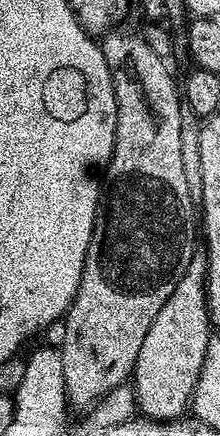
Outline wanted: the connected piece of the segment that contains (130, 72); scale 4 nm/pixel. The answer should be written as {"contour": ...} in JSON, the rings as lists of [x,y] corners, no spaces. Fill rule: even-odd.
{"contour":[[[117,26],[103,37],[102,47],[104,57],[109,62],[114,62],[116,101],[118,102],[118,122],[116,123],[116,141],[114,150],[107,168],[102,172],[102,187],[100,189],[100,208],[96,211],[96,221],[94,230],[90,238],[90,246],[86,254],[86,262],[82,270],[80,285],[76,291],[76,297],[72,299],[72,305],[68,307],[66,315],[63,317],[64,341],[58,348],[58,372],[64,375],[64,392],[68,395],[68,400],[72,403],[72,408],[76,412],[84,412],[87,408],[92,408],[103,396],[108,396],[120,383],[127,381],[132,372],[136,369],[138,362],[138,350],[142,350],[142,342],[146,339],[146,333],[150,331],[150,325],[154,318],[158,318],[158,310],[166,306],[166,298],[170,298],[170,293],[174,291],[174,286],[178,286],[178,281],[182,279],[182,274],[186,274],[186,266],[190,266],[192,256],[198,250],[198,208],[191,204],[189,187],[186,184],[185,171],[182,166],[181,157],[181,117],[179,114],[182,103],[182,92],[178,87],[178,80],[172,77],[172,72],[168,69],[169,61],[150,50],[150,46],[144,41],[143,35],[139,31],[131,32],[128,26]]]}

